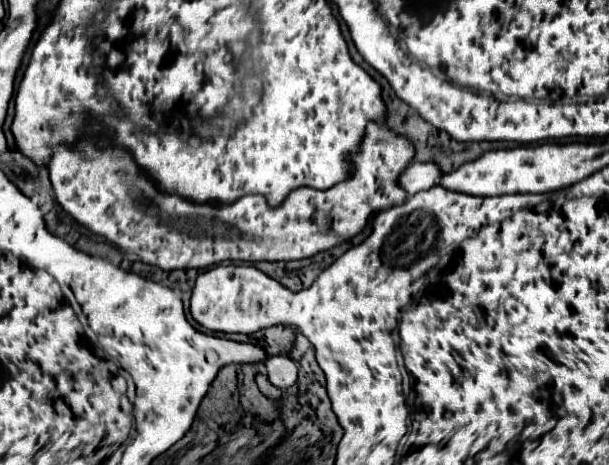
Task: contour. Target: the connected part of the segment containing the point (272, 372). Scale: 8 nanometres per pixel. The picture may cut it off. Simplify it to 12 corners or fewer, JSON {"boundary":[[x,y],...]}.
{"boundary":[[286,355],[264,361],[268,381],[286,389],[296,383],[298,369]]}

